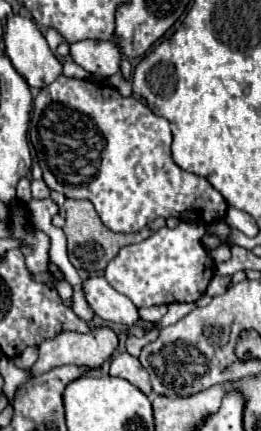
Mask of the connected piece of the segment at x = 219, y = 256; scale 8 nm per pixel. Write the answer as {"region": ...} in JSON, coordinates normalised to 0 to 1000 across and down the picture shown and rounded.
{"region":[[[843,564],[843,568],[820,573],[820,578],[805,578],[797,568],[782,568],[782,573],[789,573],[789,582],[805,587],[805,596],[812,596],[820,610],[858,610],[858,606],[881,601],[881,573],[874,573],[866,564]]]}

